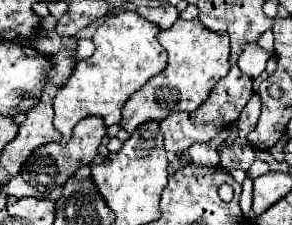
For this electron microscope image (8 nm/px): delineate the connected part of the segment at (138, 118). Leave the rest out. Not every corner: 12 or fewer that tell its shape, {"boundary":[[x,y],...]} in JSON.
{"boundary":[[196,20],[158,34],[166,68],[134,92],[134,132],[194,112],[228,74],[230,38]]}

